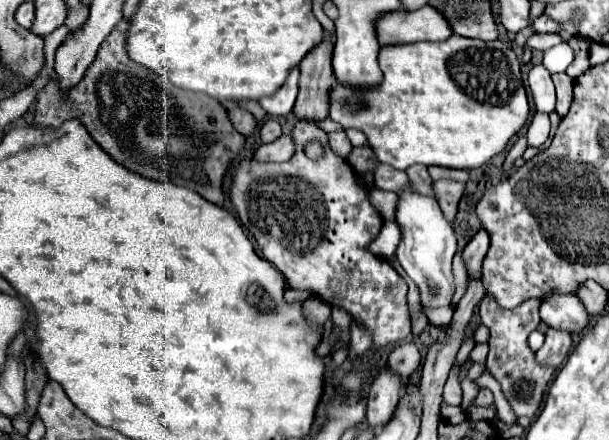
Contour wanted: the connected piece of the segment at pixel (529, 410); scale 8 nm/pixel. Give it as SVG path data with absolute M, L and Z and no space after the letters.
M485 295L481 305L479 305L479 315L481 323L489 327L491 339L489 339L489 355L487 355L487 371L501 383L501 389L511 403L513 411L517 417L527 415L535 417L539 413L539 407L543 403L543 393L551 381L551 375L555 369L539 367L535 363L535 355L527 345L527 337L531 331L537 329L539 325L539 299L529 299L521 303L515 309L501 309L493 297Z

